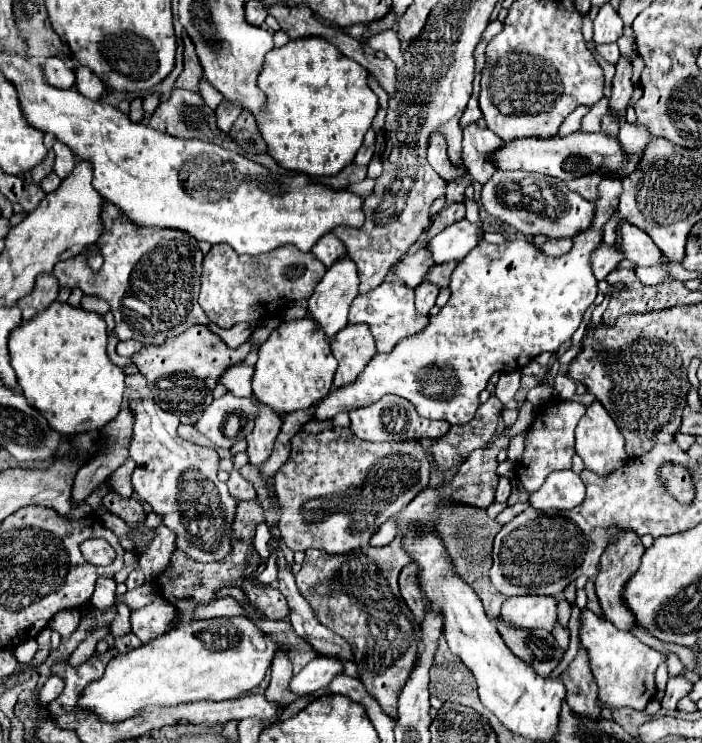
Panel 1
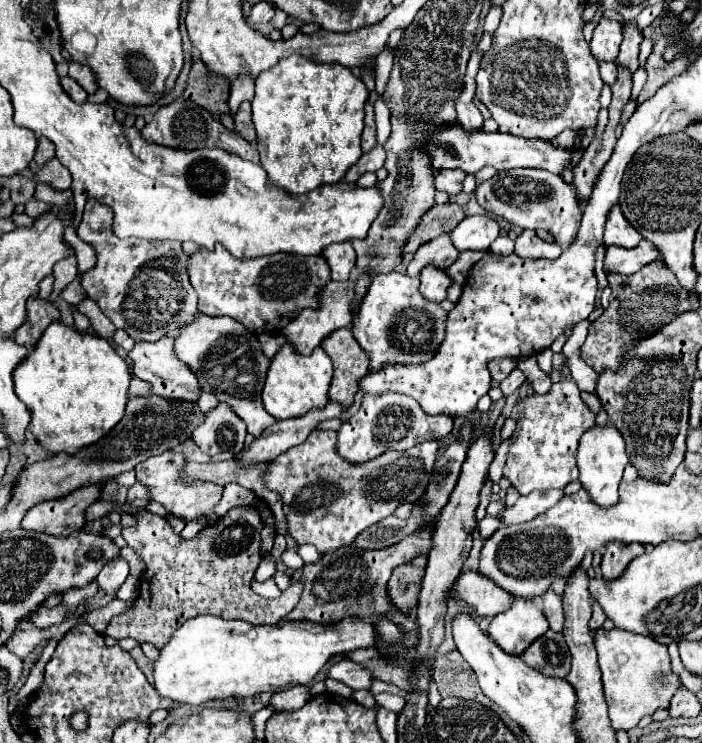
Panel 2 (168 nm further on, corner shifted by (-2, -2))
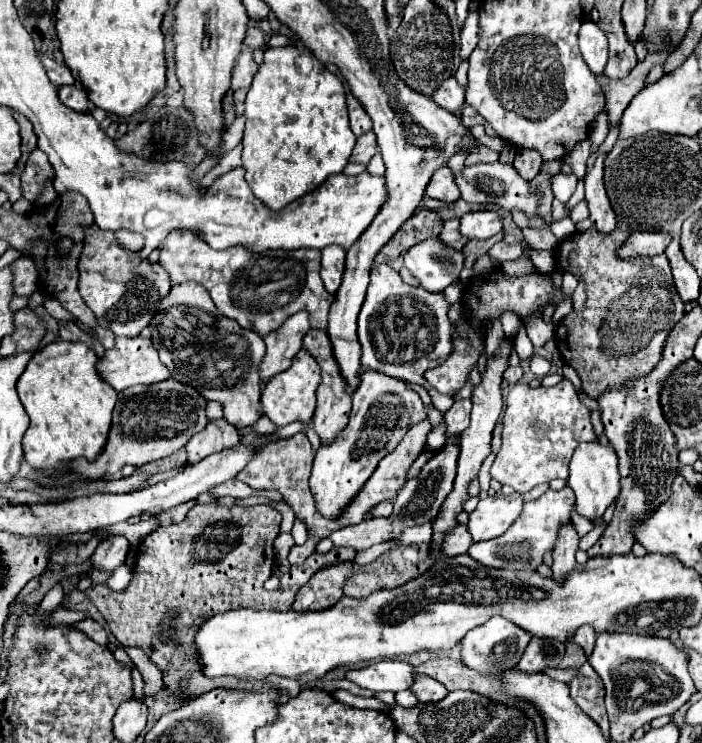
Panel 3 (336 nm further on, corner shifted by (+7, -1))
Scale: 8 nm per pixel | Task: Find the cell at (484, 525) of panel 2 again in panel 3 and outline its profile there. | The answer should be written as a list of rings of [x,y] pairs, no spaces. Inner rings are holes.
[[[460,524],[454,532],[446,534],[446,542],[442,544],[442,554],[458,556],[458,554],[468,552],[470,546],[472,546],[472,536],[468,532],[468,526]]]

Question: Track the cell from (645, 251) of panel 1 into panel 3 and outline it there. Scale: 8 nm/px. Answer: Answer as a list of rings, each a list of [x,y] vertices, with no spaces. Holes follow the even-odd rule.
[[[600,156],[594,164],[594,168],[586,174],[586,202],[590,208],[590,220],[598,232],[610,234],[616,230],[616,214],[610,206],[610,200],[604,190],[602,182],[602,166],[604,156]]]

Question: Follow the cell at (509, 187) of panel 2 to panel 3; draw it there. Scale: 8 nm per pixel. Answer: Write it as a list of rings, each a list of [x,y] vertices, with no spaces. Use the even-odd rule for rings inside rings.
[[[492,162],[492,164],[476,164],[470,168],[464,168],[462,174],[456,174],[456,184],[462,192],[462,198],[466,202],[476,202],[476,204],[494,204],[500,206],[508,212],[520,210],[528,218],[538,216],[538,208],[542,204],[542,192],[540,188],[532,190],[532,182],[524,180],[520,172],[512,164],[502,164],[502,162]]]

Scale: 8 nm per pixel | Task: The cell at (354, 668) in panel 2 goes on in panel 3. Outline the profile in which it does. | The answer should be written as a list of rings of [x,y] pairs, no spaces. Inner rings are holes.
[[[400,660],[378,662],[378,664],[368,666],[368,668],[346,672],[346,680],[358,684],[360,688],[372,690],[372,692],[406,690],[406,688],[410,688],[412,678],[414,678],[414,668],[406,662],[400,662]]]

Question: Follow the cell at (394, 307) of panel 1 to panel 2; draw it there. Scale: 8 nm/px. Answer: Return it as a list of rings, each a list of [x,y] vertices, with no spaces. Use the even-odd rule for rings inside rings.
[[[393,271],[391,275],[373,275],[373,281],[369,285],[365,299],[359,305],[359,313],[357,319],[353,321],[351,331],[357,343],[363,347],[363,351],[369,355],[369,371],[379,371],[379,367],[387,363],[411,365],[411,363],[425,363],[427,359],[433,359],[435,351],[439,351],[439,343],[443,343],[445,321],[447,321],[447,313],[441,309],[441,305],[423,299],[419,291],[419,279],[411,279],[409,275]]]

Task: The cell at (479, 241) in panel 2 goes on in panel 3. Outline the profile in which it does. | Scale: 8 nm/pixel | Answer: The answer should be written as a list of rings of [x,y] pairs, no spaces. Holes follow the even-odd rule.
[[[490,210],[468,212],[460,218],[460,234],[470,240],[488,240],[502,230],[500,216]]]

